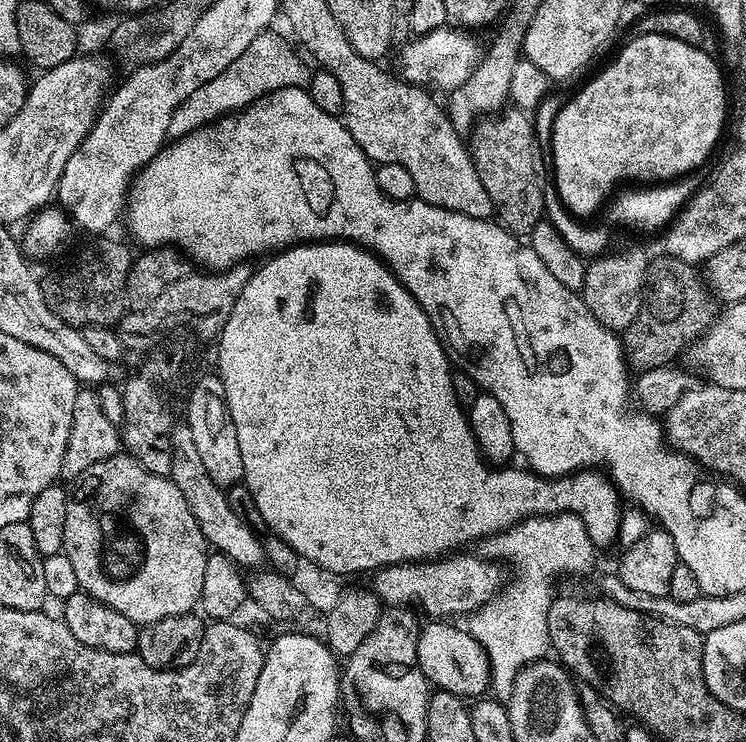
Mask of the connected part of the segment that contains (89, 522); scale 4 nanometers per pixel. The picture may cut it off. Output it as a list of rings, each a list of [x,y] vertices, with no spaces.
[[[117,454],[95,464],[75,488],[66,510],[62,551],[74,565],[83,591],[118,614],[126,614],[138,626],[191,612],[199,605],[210,545],[172,479],[146,470],[133,456]]]

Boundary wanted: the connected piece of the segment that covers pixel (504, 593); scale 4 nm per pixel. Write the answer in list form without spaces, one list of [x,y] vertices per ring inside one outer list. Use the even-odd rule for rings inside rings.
[[[571,512],[530,516],[527,520],[513,524],[511,528],[505,528],[496,535],[487,537],[483,544],[483,555],[496,562],[505,560],[516,577],[508,585],[505,583],[488,603],[471,613],[469,620],[472,621],[467,621],[466,627],[487,650],[488,659],[493,656],[512,656],[512,672],[518,675],[533,660],[543,660],[549,655],[552,635],[548,629],[548,612],[552,608],[552,583],[555,582],[556,576],[576,576],[579,572],[586,571],[592,564],[594,545],[580,517]]]

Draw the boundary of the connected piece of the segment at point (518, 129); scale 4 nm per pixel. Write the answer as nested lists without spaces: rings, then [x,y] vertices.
[[[520,110],[511,111],[506,116],[501,115],[499,118],[489,119],[485,123],[489,124],[479,130],[476,143],[471,143],[470,151],[472,161],[476,163],[478,178],[482,178],[482,186],[486,186],[486,194],[490,194],[490,202],[499,223],[513,234],[528,234],[531,233],[535,224],[545,219],[544,203],[548,200],[548,192],[550,196],[550,168],[546,163],[545,149],[544,152],[540,149],[532,124],[524,117],[527,115]]]

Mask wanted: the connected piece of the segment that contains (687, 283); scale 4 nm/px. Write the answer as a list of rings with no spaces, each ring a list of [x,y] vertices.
[[[660,254],[657,260],[655,257],[649,263],[646,284],[644,306],[638,318],[622,333],[627,367],[636,374],[669,367],[684,347],[685,351],[703,336],[718,315],[717,301],[701,273],[684,260],[676,260],[667,254]]]

